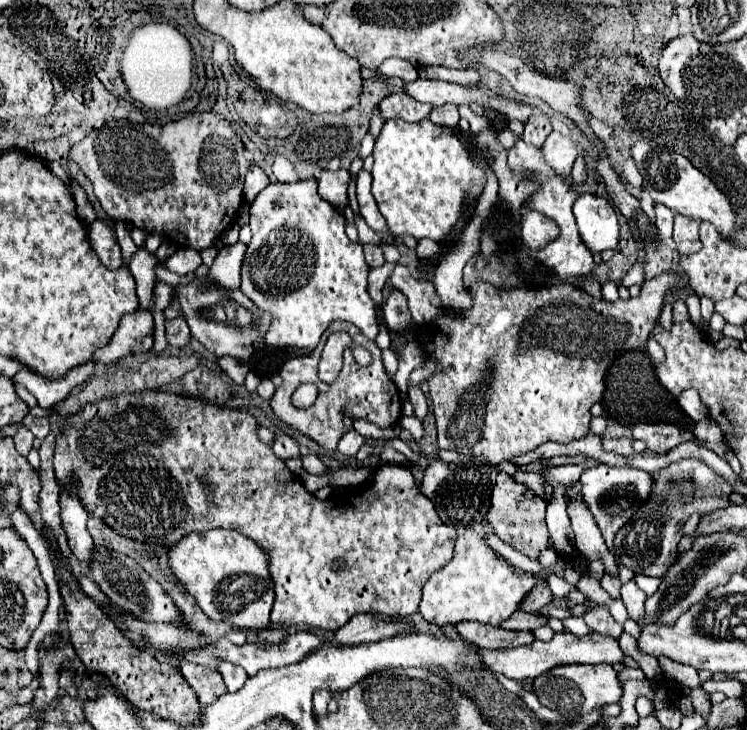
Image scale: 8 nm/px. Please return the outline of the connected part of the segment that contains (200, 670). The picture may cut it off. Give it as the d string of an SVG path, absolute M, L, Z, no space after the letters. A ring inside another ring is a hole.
M183 662L181 676L197 694L197 700L199 700L201 706L215 702L219 696L223 696L227 692L225 682L215 668L205 668L205 666L199 666L199 664Z

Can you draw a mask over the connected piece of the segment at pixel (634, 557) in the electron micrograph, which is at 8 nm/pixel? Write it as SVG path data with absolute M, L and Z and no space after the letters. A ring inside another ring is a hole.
M679 460L669 464L667 468L659 470L655 474L655 486L651 492L651 498L633 514L631 522L627 522L627 526L623 526L617 534L615 534L615 554L619 556L619 564L633 570L633 574L645 574L645 576L653 576L653 578L663 578L667 574L667 568L671 566L671 562L675 562L677 558L677 544L683 536L683 524L687 522L687 518L691 514L709 514L717 508L725 508L729 506L729 494L731 494L731 486L717 476L705 462L701 460Z

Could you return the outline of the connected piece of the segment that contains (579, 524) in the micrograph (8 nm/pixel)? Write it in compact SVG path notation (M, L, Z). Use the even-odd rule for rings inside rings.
M575 486L567 488L567 512L571 518L571 526L575 532L575 544L581 556L589 560L599 560L605 566L605 574L617 576L619 574L619 564L615 560L615 554L605 546L605 538L591 518L591 512L579 498L579 490Z

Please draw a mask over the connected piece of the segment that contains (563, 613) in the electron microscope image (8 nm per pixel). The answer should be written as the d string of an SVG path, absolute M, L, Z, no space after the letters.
M543 606L541 610L539 610L539 614L543 614L545 618L571 618L571 610L569 608L547 608L547 606Z

